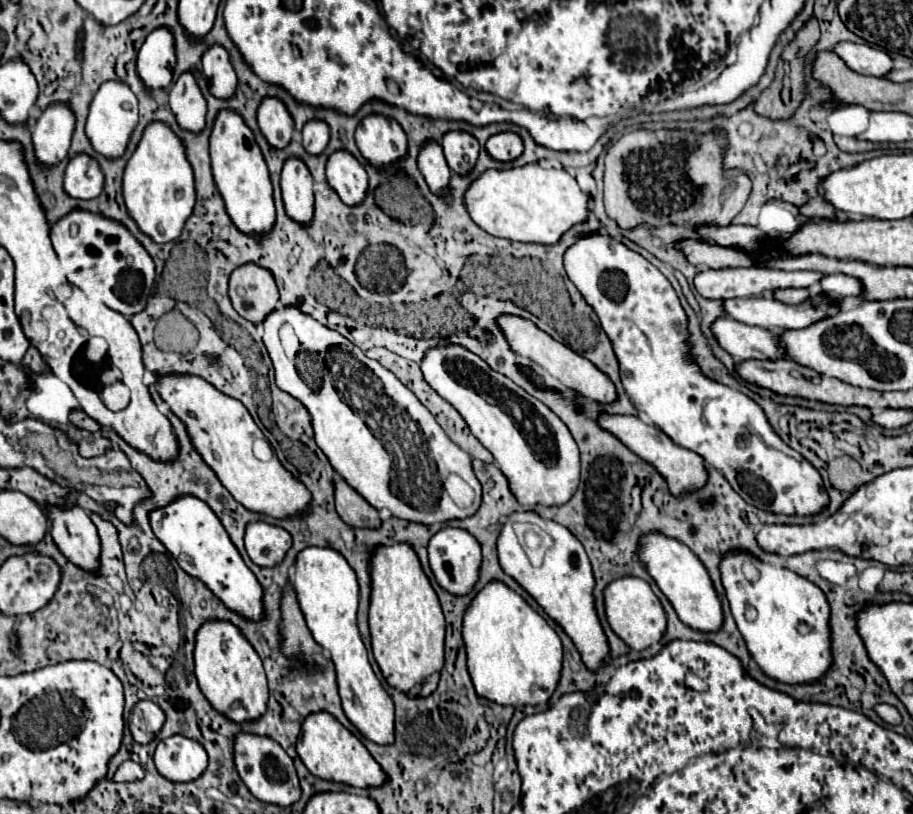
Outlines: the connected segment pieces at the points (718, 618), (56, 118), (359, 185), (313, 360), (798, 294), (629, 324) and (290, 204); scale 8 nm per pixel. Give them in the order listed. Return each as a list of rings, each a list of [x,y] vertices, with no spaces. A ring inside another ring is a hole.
[[[649,533],[641,537],[641,561],[645,563],[649,575],[655,579],[659,589],[665,593],[665,597],[671,601],[673,609],[677,611],[679,619],[703,633],[713,633],[719,631],[723,625],[723,609],[721,601],[717,597],[717,591],[713,587],[713,581],[707,573],[707,569],[697,561],[697,555],[687,547],[681,545],[679,541],[673,541],[661,533]]]
[[[51,103],[37,125],[33,127],[33,143],[35,155],[45,165],[57,165],[63,157],[67,157],[71,137],[75,131],[75,115],[67,103]]]
[[[333,151],[325,165],[327,183],[347,205],[359,205],[367,195],[367,173],[349,151]]]
[[[279,305],[277,309],[273,309],[265,319],[263,319],[263,343],[271,355],[273,367],[275,367],[275,381],[277,387],[283,389],[285,393],[293,395],[295,399],[299,399],[307,411],[313,417],[313,429],[315,429],[315,441],[319,445],[319,449],[327,455],[327,459],[331,461],[333,469],[343,475],[343,479],[367,501],[371,503],[375,509],[389,509],[389,513],[393,517],[405,519],[405,521],[415,521],[415,523],[423,523],[423,525],[431,525],[431,523],[445,523],[451,519],[465,519],[471,517],[481,503],[481,483],[477,481],[473,469],[471,469],[471,457],[469,453],[465,453],[459,445],[455,445],[445,431],[439,427],[439,423],[433,419],[433,415],[429,413],[429,409],[423,407],[423,403],[391,373],[387,371],[383,365],[379,365],[377,361],[369,359],[359,347],[355,347],[349,339],[345,339],[341,333],[321,325],[319,321],[315,321],[313,317],[309,317],[307,313],[303,313],[299,307],[283,307]],[[283,323],[289,323],[299,339],[299,349],[295,355],[287,355],[287,351],[281,345],[279,339],[279,327]],[[389,413],[393,413],[393,417],[387,421],[387,431],[383,431],[383,417]],[[389,437],[395,437],[393,443],[397,443],[399,453],[395,453],[389,445]],[[457,473],[459,477],[463,477],[475,491],[475,503],[467,509],[459,509],[451,499],[447,499],[447,495],[443,493],[443,481],[447,475]]]
[[[775,289],[771,291],[771,297],[789,305],[801,305],[805,301],[809,301],[809,289]]]
[[[581,235],[563,255],[567,277],[581,291],[585,301],[599,315],[603,331],[609,335],[621,365],[621,381],[637,411],[645,413],[663,433],[677,445],[693,449],[705,457],[709,467],[723,471],[731,487],[753,507],[783,515],[819,515],[829,505],[829,495],[823,487],[819,471],[795,449],[773,433],[763,409],[747,395],[715,383],[701,375],[697,363],[687,353],[687,317],[665,275],[645,257],[631,251],[621,241],[609,235]]]
[[[289,157],[281,173],[283,203],[291,219],[307,225],[313,217],[313,177],[299,157]]]

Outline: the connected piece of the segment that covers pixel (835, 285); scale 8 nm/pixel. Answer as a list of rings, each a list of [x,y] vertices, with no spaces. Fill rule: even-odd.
[[[835,273],[835,275],[823,275],[819,281],[821,289],[829,295],[835,297],[855,297],[861,295],[861,283],[855,277],[843,275],[843,273]]]

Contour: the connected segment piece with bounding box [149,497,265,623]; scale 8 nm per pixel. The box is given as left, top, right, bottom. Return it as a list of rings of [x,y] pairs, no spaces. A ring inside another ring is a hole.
[[[179,497],[173,505],[153,511],[149,519],[155,537],[167,547],[185,573],[201,579],[227,609],[255,623],[263,619],[263,587],[245,565],[237,547],[229,541],[227,531],[209,505],[197,501],[197,497]]]

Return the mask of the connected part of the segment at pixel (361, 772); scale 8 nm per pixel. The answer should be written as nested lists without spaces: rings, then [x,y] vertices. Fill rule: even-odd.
[[[327,711],[309,713],[305,717],[301,735],[297,739],[297,755],[315,777],[321,777],[327,781],[337,781],[337,783],[351,785],[357,789],[379,787],[387,781],[387,773],[371,757],[371,753],[365,749],[365,745]]]

